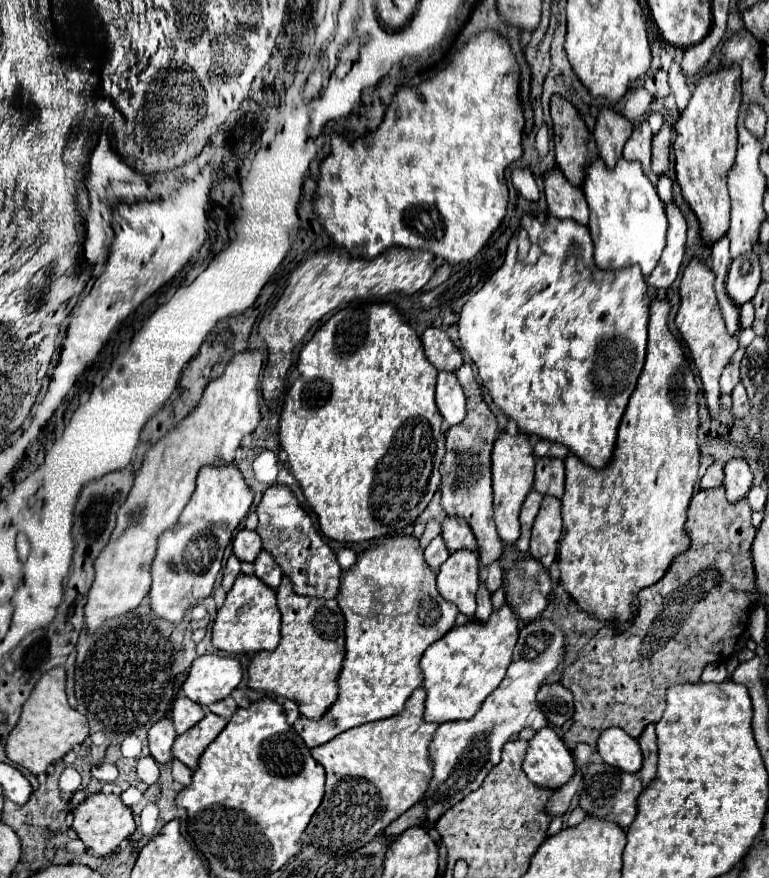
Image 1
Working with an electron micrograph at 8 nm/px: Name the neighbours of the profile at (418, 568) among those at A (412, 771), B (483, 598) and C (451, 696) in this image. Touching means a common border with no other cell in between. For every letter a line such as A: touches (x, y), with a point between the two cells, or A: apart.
A: touches (368, 721)
B: apart
C: touches (425, 650)

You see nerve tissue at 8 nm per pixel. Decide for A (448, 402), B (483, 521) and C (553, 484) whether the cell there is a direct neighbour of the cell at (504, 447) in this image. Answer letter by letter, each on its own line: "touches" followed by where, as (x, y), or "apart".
A: apart
B: touches (492, 492)
C: touches (534, 472)

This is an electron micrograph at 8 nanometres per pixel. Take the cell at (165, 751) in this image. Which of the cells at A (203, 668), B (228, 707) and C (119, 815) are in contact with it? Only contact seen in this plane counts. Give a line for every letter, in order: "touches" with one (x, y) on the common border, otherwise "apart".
A: apart
B: apart
C: apart

